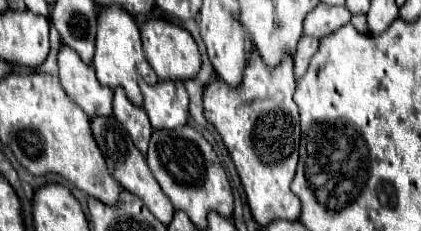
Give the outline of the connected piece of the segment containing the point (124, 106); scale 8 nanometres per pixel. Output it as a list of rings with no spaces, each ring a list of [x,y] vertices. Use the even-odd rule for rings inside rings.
[[[115,89],[115,97],[113,97],[113,115],[115,119],[127,129],[127,133],[131,135],[133,143],[137,145],[137,149],[145,155],[147,153],[147,143],[149,137],[153,133],[151,123],[147,121],[147,113],[143,113],[143,109],[139,105],[133,105],[127,95],[123,93],[123,89]]]

